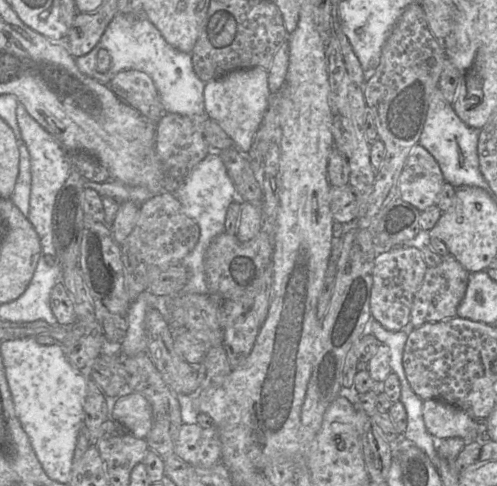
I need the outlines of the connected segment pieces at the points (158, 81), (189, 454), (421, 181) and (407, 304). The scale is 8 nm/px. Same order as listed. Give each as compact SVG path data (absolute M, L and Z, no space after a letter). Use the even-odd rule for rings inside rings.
M130 11L117 13L96 46L88 54L75 58L75 61L81 73L105 85L109 85L111 79L121 71L144 72L153 80L164 112L203 117L205 83L195 74L190 54L169 45L142 12ZM102 49L107 50L111 57L111 65L106 73L97 70L97 55Z
M182 423L174 443L174 453L193 467L209 468L221 463L221 442L213 425L202 428L197 423Z
M420 144L415 145L399 178L399 197L422 212L437 204L444 183L435 158Z
M400 245L377 254L372 273L370 312L383 328L400 331L410 322L414 296L422 285L427 268L422 251L414 245Z

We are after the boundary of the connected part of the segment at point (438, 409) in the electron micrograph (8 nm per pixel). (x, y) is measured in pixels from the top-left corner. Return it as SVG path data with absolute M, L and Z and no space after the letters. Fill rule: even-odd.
M442 400L423 401L423 419L427 431L437 440L459 437L474 441L475 423L462 409Z

